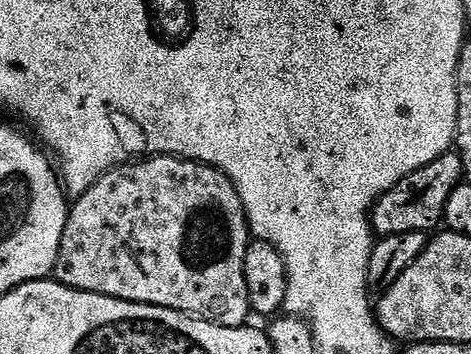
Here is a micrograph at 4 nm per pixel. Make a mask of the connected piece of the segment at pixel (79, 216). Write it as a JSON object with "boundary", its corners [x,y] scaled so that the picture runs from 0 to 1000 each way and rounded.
{"boundary":[[[318,441],[280,463],[248,469],[227,489],[185,542],[161,551],[146,585],[146,619],[134,644],[134,678],[125,689],[125,723],[113,760],[110,782],[149,808],[155,819],[174,819],[195,831],[236,836],[253,847],[270,847],[299,870],[340,870],[350,881],[406,887],[429,912],[454,910],[467,921],[518,924],[533,898],[529,839],[524,836],[524,791],[516,780],[516,732],[524,723],[524,701],[533,681],[529,624],[516,588],[516,565],[507,565],[507,542],[499,520],[469,480],[454,469],[435,469],[429,458],[408,458],[403,446],[372,446],[365,441]]]}

